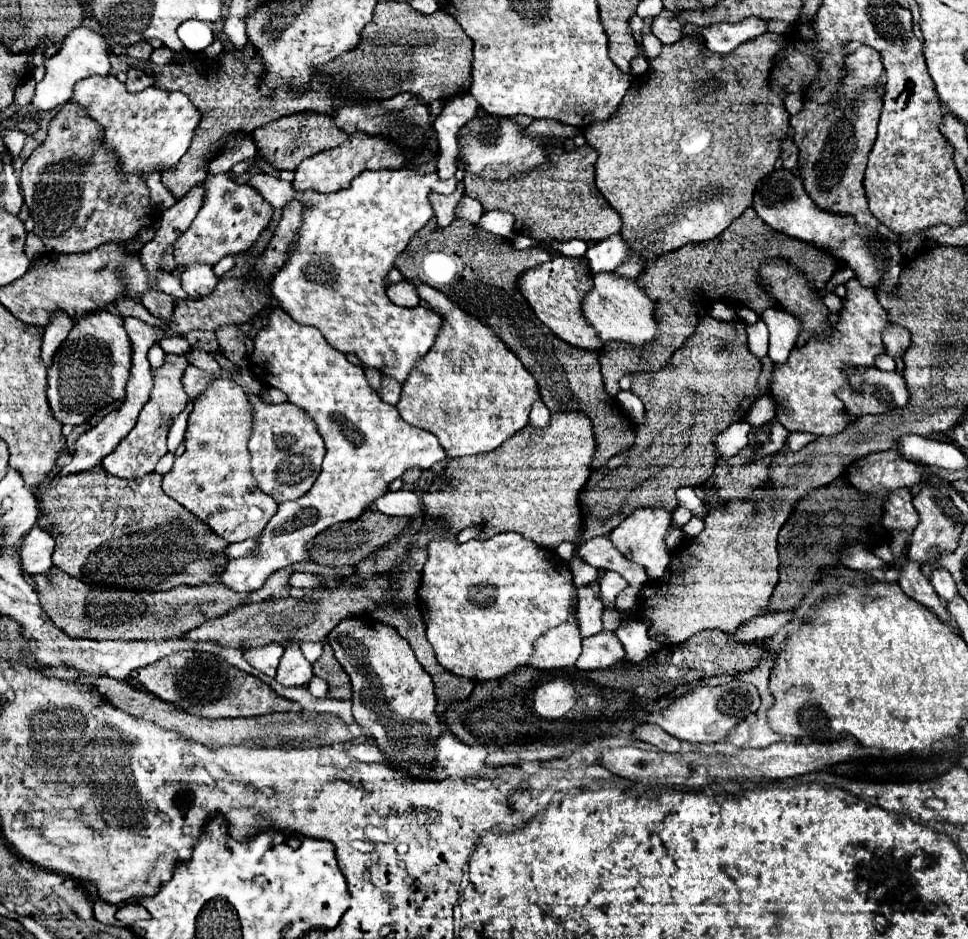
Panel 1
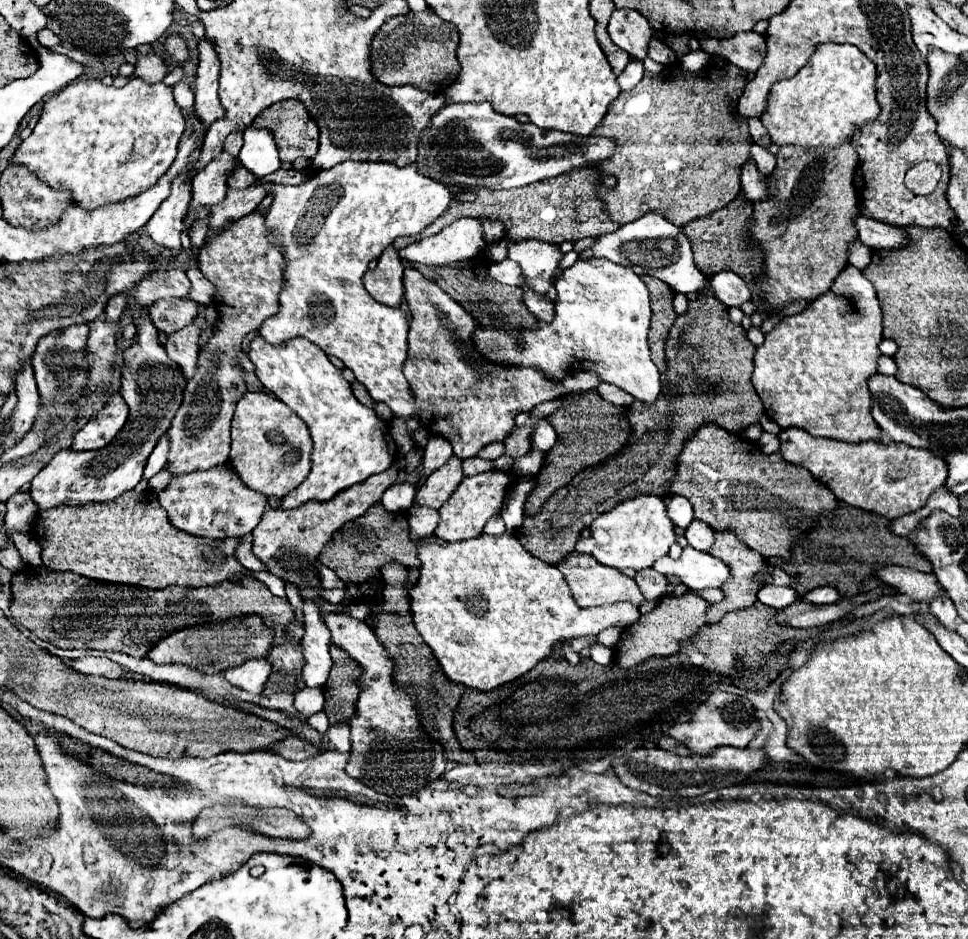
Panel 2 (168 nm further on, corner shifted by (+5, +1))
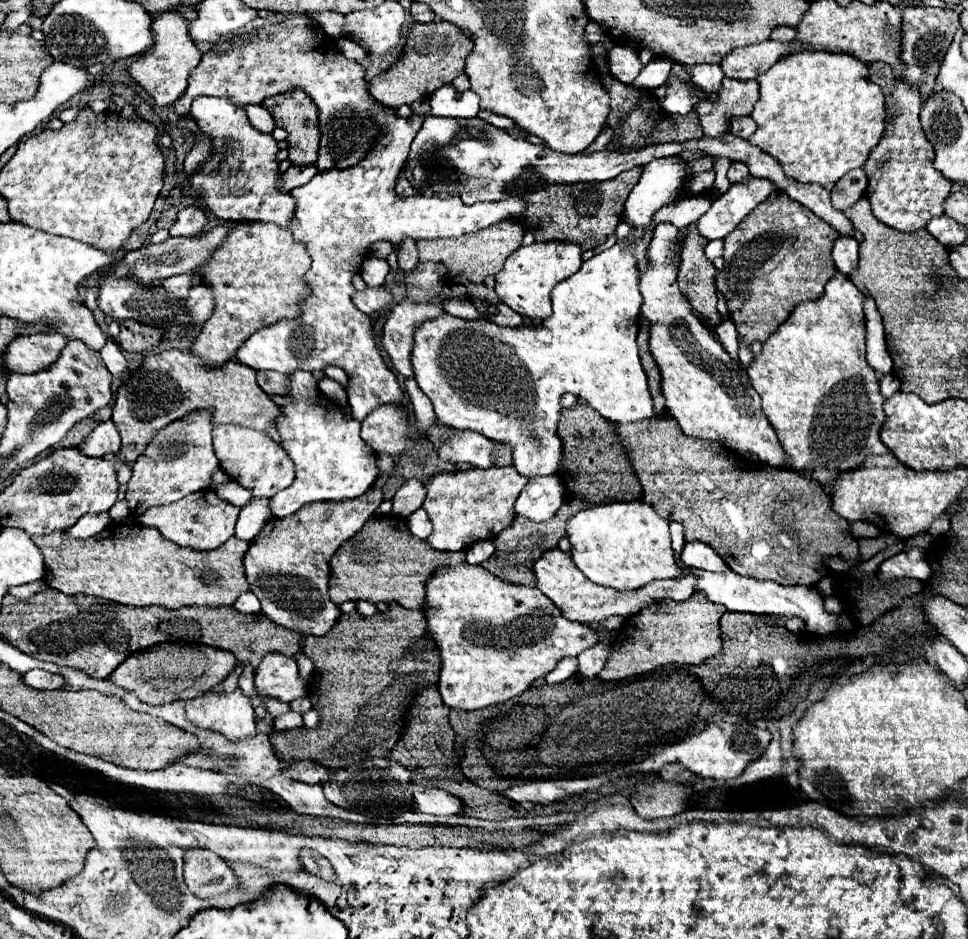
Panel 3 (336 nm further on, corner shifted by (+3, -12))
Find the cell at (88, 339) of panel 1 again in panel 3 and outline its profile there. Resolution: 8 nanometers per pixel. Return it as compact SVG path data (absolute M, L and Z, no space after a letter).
M55 331L19 335L3 353L5 373L37 373L49 367L67 345L65 337Z

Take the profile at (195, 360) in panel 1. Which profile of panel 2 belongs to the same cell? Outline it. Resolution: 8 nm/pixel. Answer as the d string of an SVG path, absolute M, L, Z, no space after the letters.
M193 322L191 326L187 326L175 334L169 334L169 340L165 344L167 356L179 364L185 380L191 380L197 370L197 352L199 352L201 332L203 330Z

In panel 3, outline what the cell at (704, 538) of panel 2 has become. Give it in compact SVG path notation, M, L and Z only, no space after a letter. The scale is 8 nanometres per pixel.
M689 541L685 543L681 551L681 563L693 569L705 569L705 571L727 571L727 563L713 551L709 545L701 541Z

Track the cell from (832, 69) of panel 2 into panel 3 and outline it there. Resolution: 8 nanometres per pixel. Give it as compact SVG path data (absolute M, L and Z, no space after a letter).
M799 51L781 57L763 75L759 75L759 101L751 119L757 123L757 131L749 137L749 143L757 145L763 153L777 159L789 179L799 183L819 183L825 189L833 189L835 183L855 167L863 167L871 149L879 143L885 131L885 97L881 87L869 79L867 65L853 55L837 55L829 51Z

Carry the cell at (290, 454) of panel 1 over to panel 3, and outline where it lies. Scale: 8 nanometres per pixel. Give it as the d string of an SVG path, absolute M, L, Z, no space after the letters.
M219 425L213 429L213 449L223 471L233 481L249 489L251 495L273 497L275 493L287 489L289 483L293 483L295 469L291 459L285 455L285 449L261 431L237 425Z

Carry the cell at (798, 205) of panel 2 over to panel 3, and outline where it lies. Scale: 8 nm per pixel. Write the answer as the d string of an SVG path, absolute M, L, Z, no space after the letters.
M775 191L767 201L757 205L729 235L725 235L723 243L723 259L725 265L717 273L717 291L719 297L727 303L727 315L735 323L739 337L745 343L763 343L769 335L777 331L777 327L789 317L789 311L801 301L815 301L823 295L825 283L837 273L835 263L831 259L833 239L837 233L829 223L819 219L811 209L793 201L783 191Z

